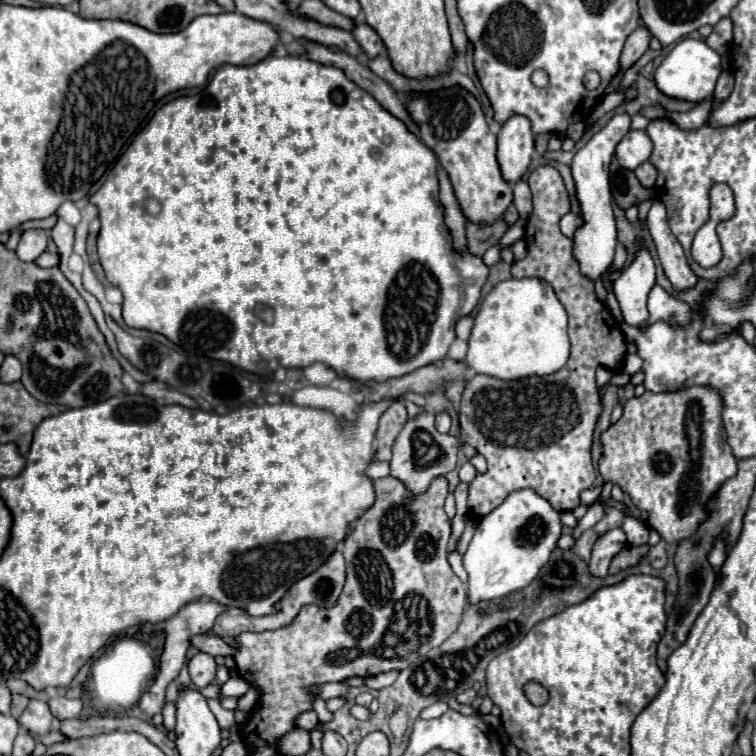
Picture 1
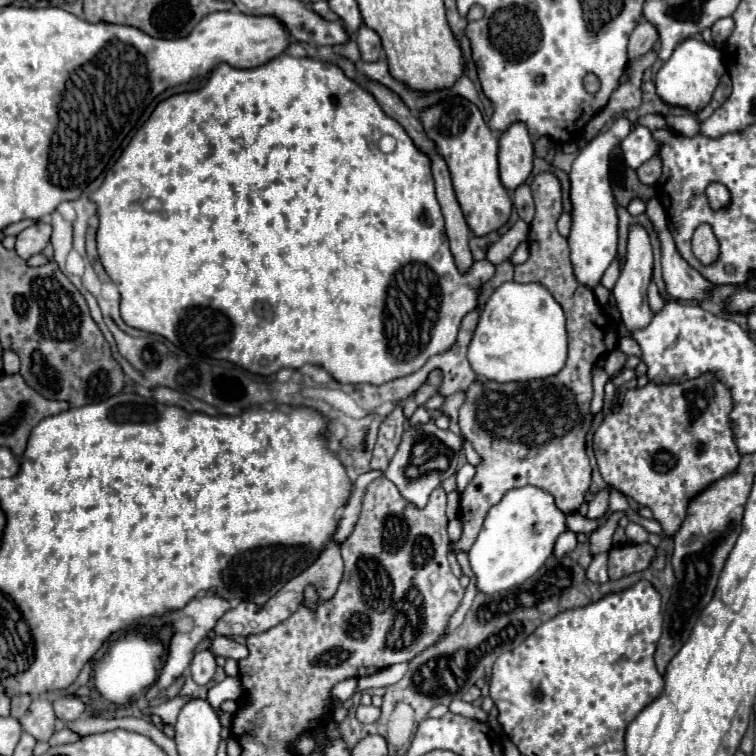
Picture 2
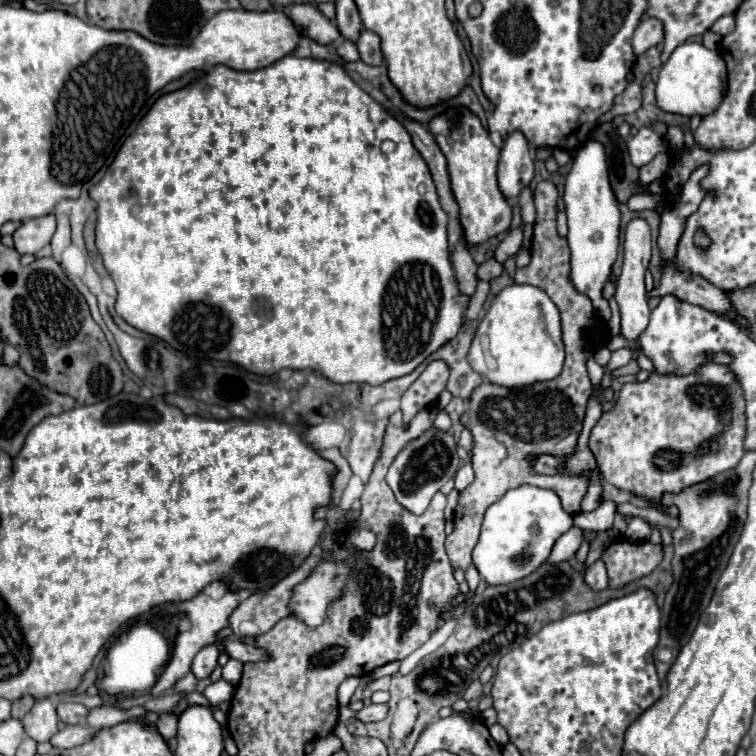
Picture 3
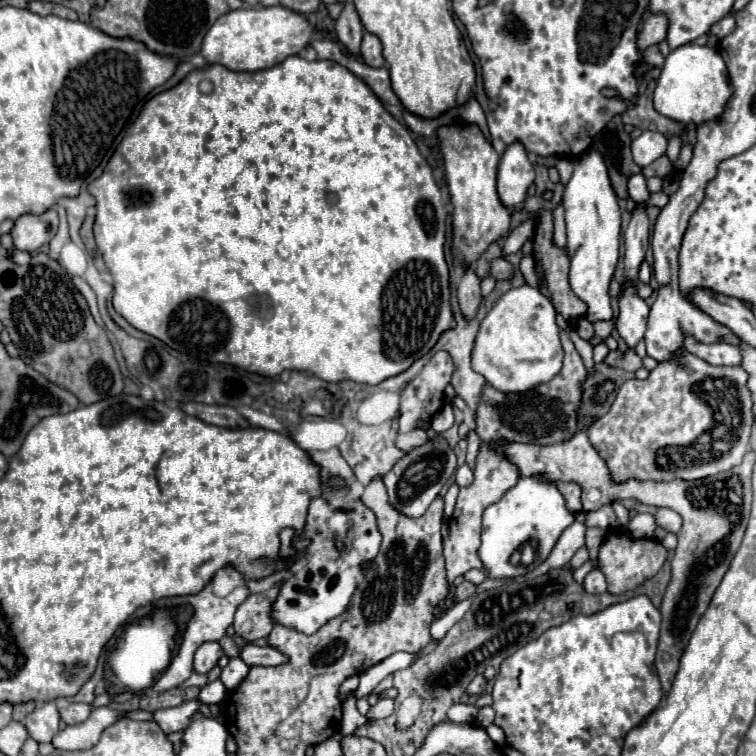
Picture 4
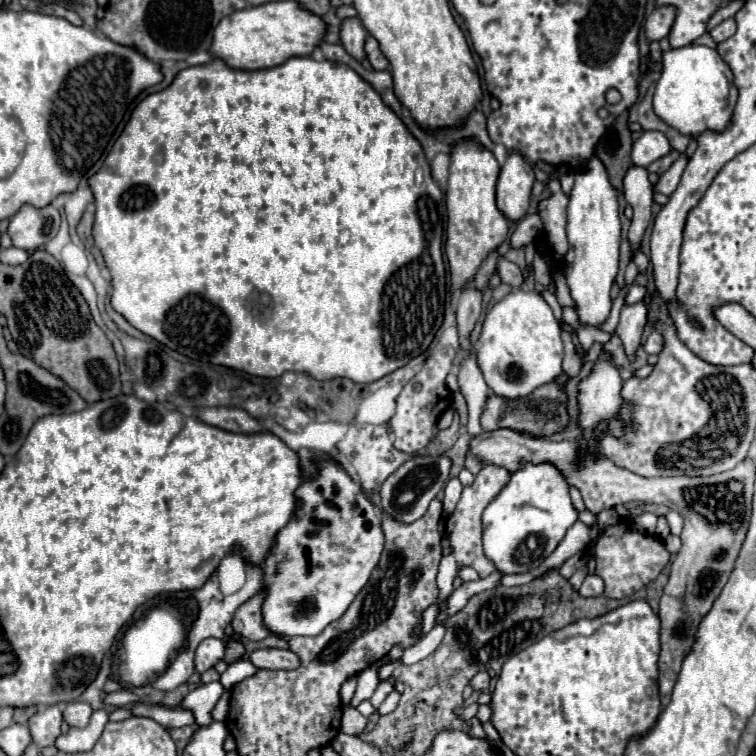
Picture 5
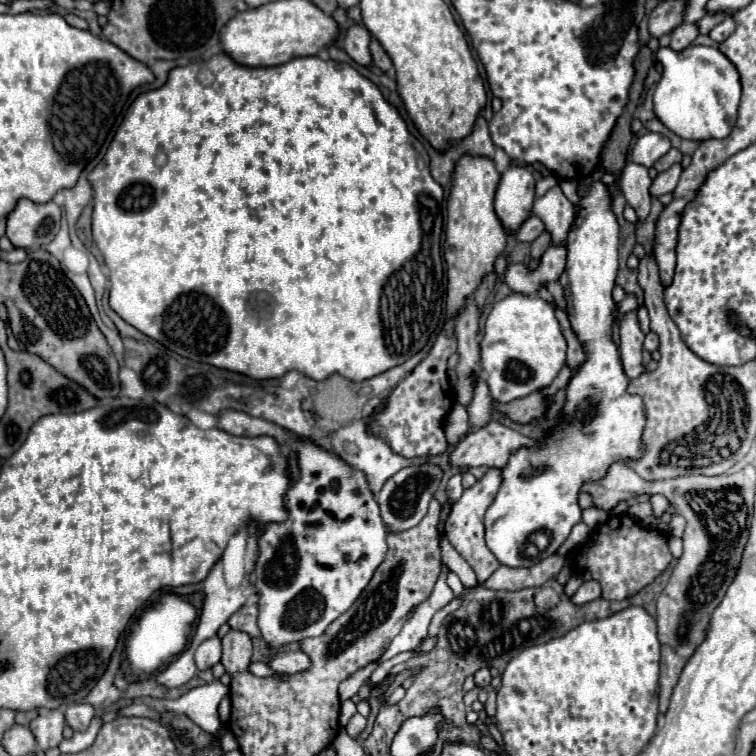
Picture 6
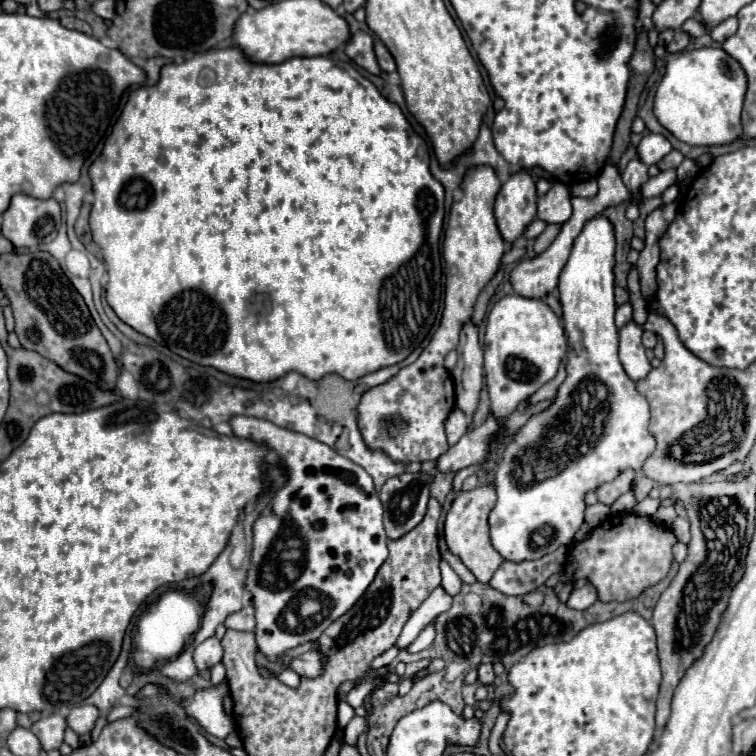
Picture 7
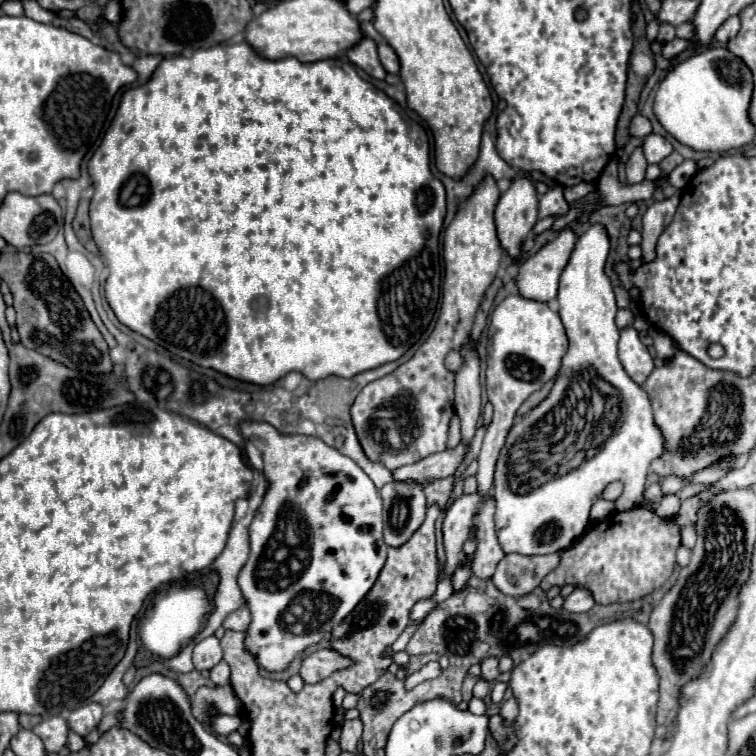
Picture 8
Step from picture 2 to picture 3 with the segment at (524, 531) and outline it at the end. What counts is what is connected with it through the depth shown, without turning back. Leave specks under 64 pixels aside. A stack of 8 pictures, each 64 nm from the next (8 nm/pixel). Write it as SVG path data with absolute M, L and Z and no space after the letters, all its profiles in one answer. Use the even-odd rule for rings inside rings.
M530 484L512 488L484 514L482 534L472 552L474 566L490 586L516 582L546 562L558 536L572 528L572 524L572 516L562 508L554 490L536 488ZM524 558L526 562L522 562Z

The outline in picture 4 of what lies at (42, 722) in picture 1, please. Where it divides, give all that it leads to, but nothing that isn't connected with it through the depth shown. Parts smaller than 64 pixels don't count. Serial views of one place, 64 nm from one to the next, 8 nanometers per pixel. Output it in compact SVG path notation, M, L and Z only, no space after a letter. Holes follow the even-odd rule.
M54 702L40 704L32 714L26 716L24 724L28 728L30 738L34 738L38 744L52 742L60 724L60 714L58 714L56 704Z

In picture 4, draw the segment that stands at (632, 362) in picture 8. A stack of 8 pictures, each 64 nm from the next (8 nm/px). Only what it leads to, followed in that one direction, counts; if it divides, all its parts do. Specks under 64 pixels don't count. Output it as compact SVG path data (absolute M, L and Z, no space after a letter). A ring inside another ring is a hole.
M628 288L626 294L620 298L616 330L628 348L634 348L644 338L648 310L648 304L636 296L634 288Z

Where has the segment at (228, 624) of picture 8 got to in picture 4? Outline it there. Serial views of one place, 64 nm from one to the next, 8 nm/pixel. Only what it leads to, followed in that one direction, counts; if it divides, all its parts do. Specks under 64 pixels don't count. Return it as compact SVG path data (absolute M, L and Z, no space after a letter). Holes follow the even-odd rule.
M278 586L262 594L250 594L236 610L234 616L236 634L240 634L248 642L266 638L274 628L274 622L270 618L270 606L272 600L276 600L276 594L278 594Z

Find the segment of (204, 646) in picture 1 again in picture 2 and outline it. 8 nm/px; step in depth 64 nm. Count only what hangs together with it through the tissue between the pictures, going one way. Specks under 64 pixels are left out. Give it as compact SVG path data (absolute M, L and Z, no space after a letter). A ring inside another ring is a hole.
M216 636L212 640L212 646L210 650L216 654L216 656L224 656L224 658L234 658L234 660L242 660L246 658L250 652L246 648L246 644L240 644L232 638L226 638L226 636Z

